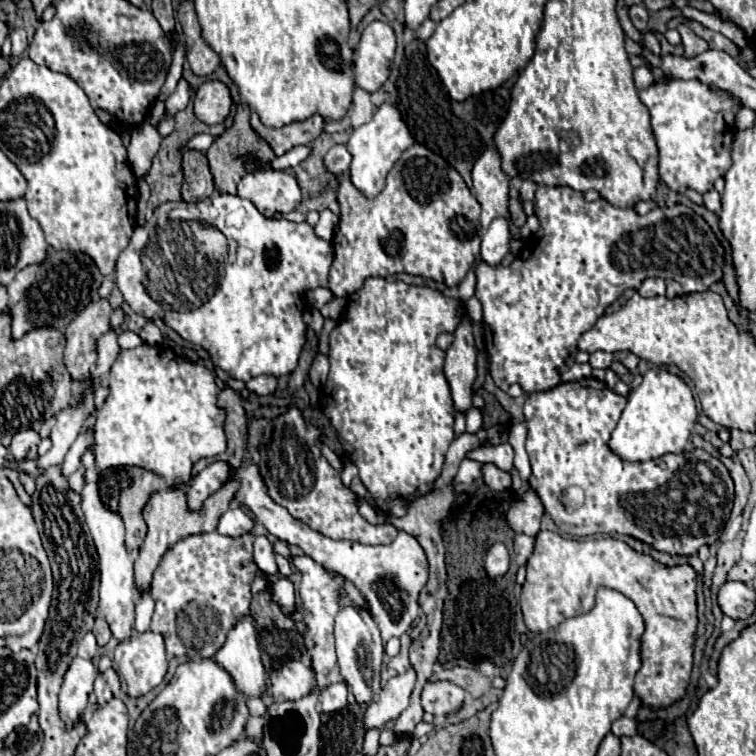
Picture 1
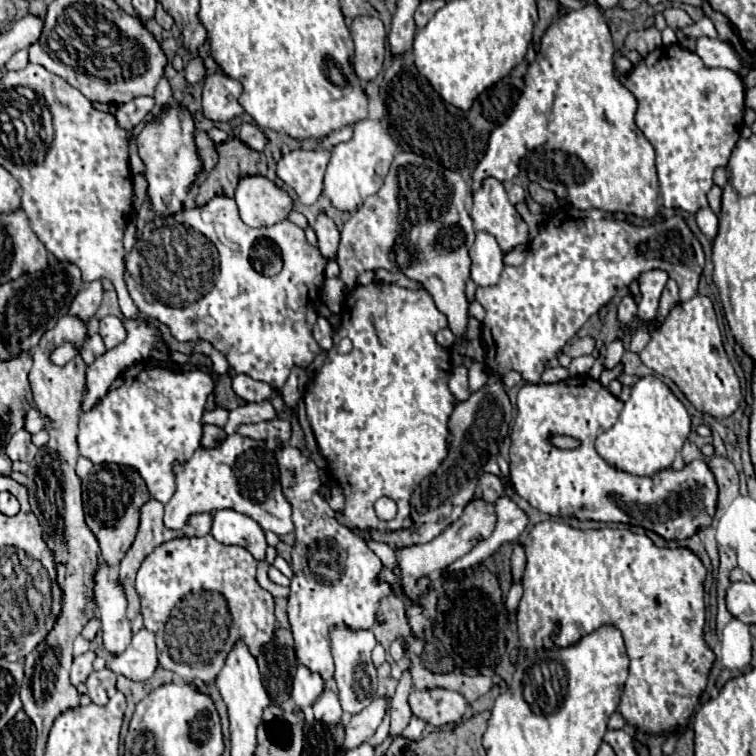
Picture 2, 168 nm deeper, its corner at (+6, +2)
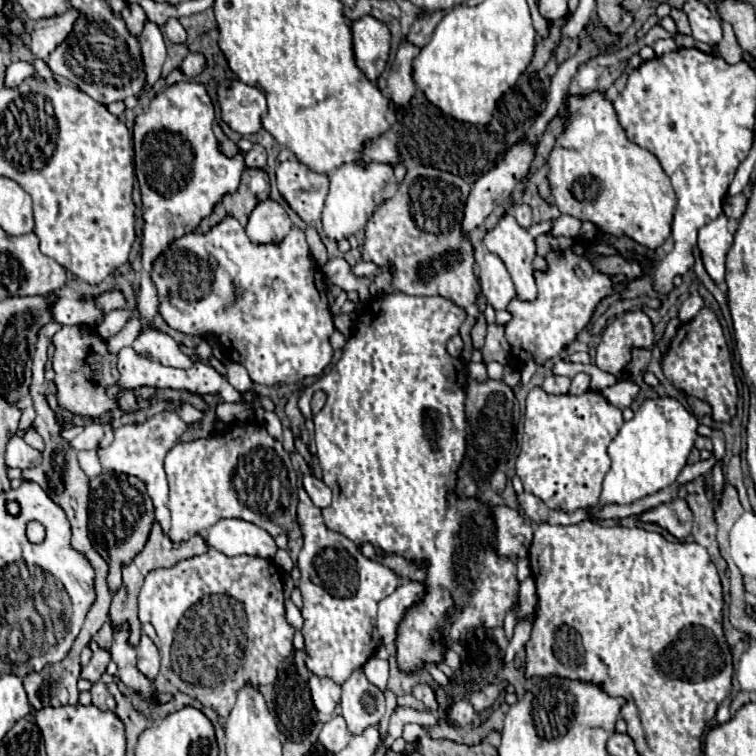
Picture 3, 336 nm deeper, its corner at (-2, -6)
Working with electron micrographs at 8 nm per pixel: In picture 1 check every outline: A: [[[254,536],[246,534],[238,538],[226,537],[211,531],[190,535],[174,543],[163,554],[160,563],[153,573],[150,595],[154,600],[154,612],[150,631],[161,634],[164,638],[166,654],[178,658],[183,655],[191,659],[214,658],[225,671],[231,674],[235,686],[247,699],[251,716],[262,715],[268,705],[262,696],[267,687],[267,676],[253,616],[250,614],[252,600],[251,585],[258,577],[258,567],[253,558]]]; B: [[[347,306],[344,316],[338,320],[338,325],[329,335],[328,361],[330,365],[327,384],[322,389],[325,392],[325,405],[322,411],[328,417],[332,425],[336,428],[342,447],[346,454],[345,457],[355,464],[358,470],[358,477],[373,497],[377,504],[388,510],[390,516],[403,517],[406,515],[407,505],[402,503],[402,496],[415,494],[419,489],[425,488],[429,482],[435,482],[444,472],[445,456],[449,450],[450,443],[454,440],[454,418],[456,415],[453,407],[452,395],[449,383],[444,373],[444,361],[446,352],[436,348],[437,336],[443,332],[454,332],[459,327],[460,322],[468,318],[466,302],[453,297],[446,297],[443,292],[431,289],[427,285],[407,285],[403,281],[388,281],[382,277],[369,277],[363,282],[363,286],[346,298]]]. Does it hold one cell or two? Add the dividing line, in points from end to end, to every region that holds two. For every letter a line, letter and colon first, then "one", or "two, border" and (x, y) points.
A: two, border (249, 614), (244, 614), (228, 630), (222, 645), (214, 653), (214, 657)
B: one

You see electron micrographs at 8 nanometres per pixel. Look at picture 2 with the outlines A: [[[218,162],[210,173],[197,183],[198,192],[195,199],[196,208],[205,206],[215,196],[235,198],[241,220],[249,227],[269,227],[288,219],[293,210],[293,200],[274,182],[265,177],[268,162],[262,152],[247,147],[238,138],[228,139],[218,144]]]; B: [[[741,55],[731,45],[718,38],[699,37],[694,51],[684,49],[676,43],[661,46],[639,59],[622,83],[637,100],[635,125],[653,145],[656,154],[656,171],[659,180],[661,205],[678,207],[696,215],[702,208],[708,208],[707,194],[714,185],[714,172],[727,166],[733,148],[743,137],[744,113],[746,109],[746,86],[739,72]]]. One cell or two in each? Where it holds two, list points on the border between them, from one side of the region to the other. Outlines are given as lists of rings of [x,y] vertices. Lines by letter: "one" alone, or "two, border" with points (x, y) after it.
A: two, border (264, 176), (260, 174), (243, 176), (237, 183), (233, 194), (234, 197)
B: two, border (694, 51), (707, 66), (724, 66), (738, 73)

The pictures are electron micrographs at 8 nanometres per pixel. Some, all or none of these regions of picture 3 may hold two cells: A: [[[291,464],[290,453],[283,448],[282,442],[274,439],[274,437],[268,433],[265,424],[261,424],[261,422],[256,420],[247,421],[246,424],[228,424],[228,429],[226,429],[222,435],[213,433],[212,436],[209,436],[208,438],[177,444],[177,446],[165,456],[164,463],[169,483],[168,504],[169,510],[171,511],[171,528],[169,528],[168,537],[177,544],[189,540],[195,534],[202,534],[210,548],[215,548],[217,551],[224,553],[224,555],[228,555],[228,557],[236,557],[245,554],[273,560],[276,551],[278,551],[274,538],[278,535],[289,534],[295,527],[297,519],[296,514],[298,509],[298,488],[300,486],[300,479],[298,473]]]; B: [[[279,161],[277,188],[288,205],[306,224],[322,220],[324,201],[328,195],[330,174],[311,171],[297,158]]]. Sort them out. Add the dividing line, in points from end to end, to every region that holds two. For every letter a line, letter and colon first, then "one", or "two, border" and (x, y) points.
A: two, border (204, 535), (220, 518), (236, 517), (257, 524), (274, 537)
B: one

